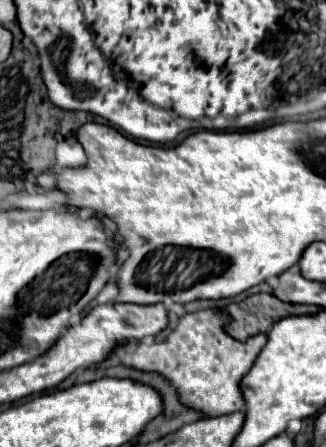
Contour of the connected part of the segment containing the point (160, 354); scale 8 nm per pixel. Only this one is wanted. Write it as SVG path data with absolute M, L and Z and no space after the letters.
M203 310L187 314L179 320L179 326L169 334L165 342L159 344L131 344L125 348L123 364L157 370L173 380L173 386L179 390L181 402L197 410L207 412L209 416L223 416L245 408L245 398L241 392L241 380L247 376L255 364L259 352L267 342L267 334L257 334L245 342L235 340L227 334L227 314L223 310Z

